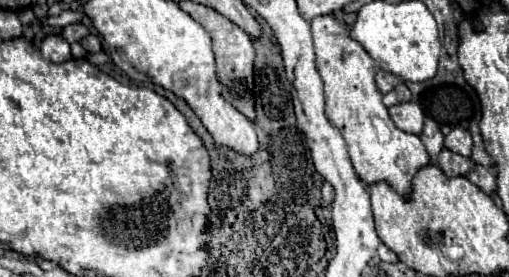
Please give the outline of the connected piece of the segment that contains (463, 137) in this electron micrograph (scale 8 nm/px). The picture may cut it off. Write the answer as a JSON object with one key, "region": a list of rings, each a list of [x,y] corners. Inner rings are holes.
{"region":[[[454,127],[446,137],[444,137],[444,147],[454,151],[454,153],[460,153],[464,157],[470,157],[470,151],[472,151],[472,137],[466,129],[460,129],[460,127]]]}

